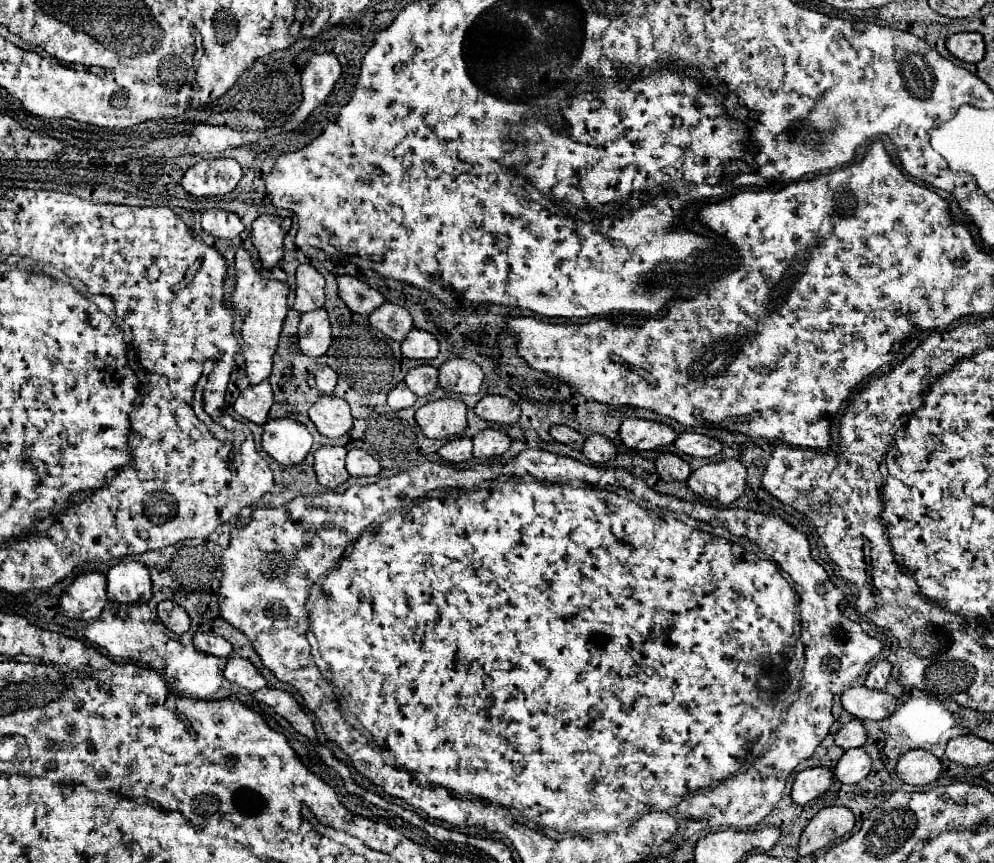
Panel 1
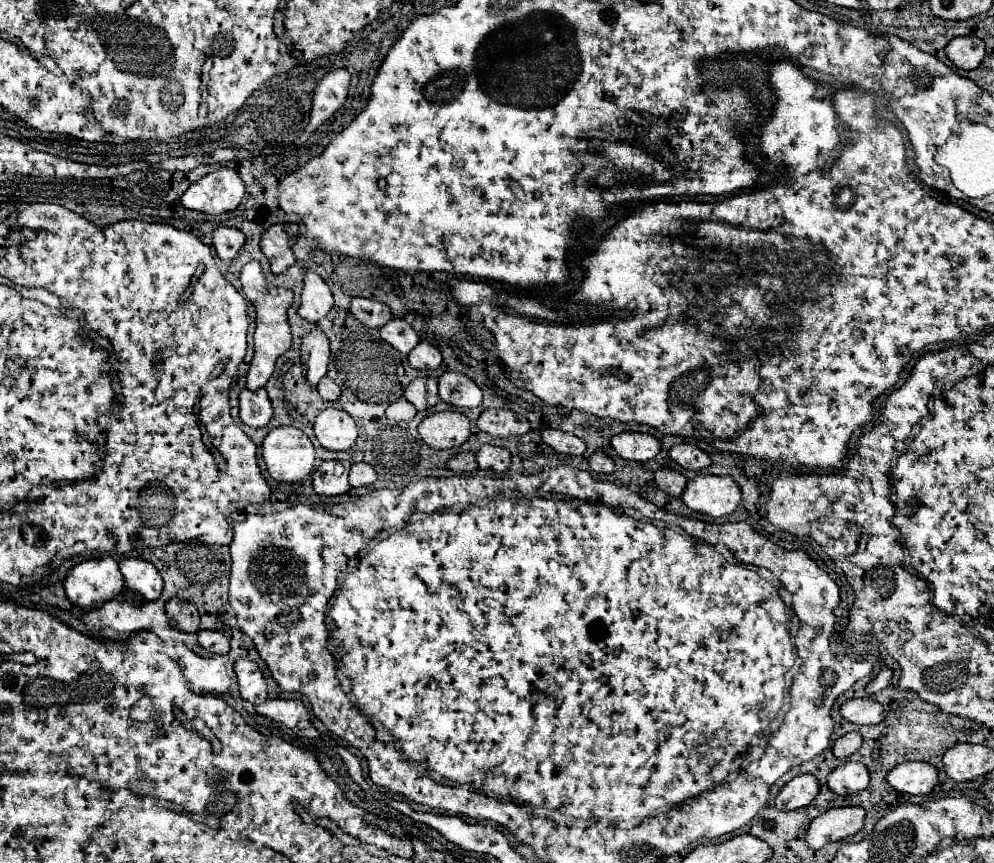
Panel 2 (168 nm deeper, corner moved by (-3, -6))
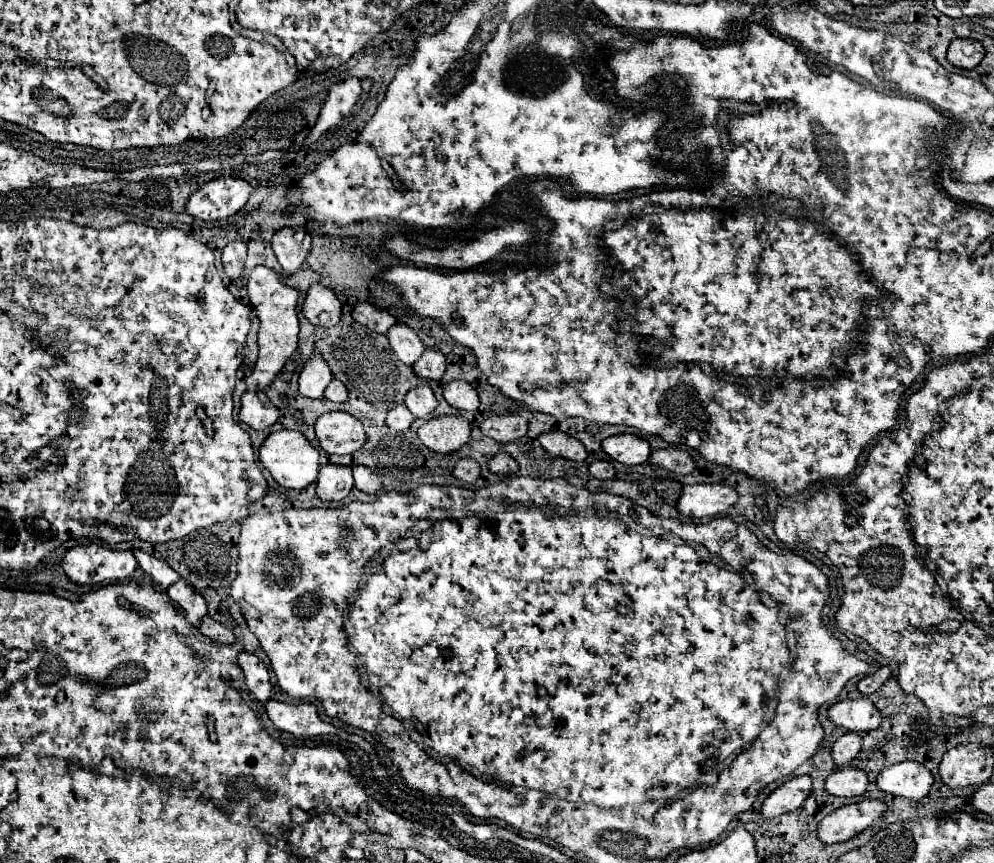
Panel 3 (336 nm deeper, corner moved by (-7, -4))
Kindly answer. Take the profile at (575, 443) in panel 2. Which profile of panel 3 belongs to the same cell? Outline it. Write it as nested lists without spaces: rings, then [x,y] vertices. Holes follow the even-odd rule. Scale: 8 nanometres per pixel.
[[[551,430],[551,432],[543,432],[539,436],[539,442],[541,446],[553,454],[553,456],[561,456],[561,458],[569,458],[569,460],[575,460],[575,462],[583,462],[587,458],[587,452],[585,452],[585,446],[565,434],[565,432],[559,432],[559,430]]]

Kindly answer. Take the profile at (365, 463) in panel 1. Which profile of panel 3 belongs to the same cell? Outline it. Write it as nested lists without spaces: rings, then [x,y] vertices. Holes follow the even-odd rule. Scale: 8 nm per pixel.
[[[353,466],[353,478],[355,478],[355,488],[361,492],[369,492],[375,494],[381,488],[379,478],[375,476],[375,472],[367,466]]]

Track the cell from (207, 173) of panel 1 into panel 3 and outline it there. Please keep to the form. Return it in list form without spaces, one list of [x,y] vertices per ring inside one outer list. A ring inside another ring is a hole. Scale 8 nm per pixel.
[[[217,176],[191,194],[187,214],[209,222],[225,220],[245,206],[251,192],[251,184],[241,178]]]

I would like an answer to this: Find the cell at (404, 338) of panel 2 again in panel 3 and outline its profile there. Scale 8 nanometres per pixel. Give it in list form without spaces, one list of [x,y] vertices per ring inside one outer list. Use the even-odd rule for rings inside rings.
[[[395,324],[393,328],[389,328],[387,332],[389,344],[393,348],[393,352],[399,356],[401,362],[405,362],[407,366],[413,366],[417,362],[417,358],[423,354],[425,346],[421,342],[421,338],[407,326],[407,324]]]

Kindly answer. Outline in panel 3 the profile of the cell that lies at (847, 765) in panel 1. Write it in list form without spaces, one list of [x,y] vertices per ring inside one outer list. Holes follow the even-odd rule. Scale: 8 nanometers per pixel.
[[[837,768],[827,776],[825,790],[833,796],[861,796],[867,790],[867,772],[861,768]]]

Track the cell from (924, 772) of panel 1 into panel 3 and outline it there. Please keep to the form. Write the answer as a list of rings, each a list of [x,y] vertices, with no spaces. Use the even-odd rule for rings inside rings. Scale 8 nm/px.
[[[899,762],[877,776],[877,786],[893,796],[921,800],[933,786],[933,774],[921,762]]]

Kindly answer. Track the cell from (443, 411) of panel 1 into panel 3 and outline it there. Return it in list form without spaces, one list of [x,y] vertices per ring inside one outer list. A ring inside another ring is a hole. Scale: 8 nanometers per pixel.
[[[459,416],[431,418],[419,428],[417,436],[429,450],[447,454],[459,450],[469,442],[471,424]]]

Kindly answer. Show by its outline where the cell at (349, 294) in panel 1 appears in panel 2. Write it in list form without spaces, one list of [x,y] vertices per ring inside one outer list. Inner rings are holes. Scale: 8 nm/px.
[[[353,298],[349,310],[367,328],[381,328],[383,324],[387,324],[393,318],[387,304],[375,302],[369,298]]]

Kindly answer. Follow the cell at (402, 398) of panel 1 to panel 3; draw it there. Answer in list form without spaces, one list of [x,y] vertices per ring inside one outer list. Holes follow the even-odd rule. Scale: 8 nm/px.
[[[397,404],[395,408],[391,408],[391,410],[387,412],[385,424],[387,424],[391,430],[395,430],[395,432],[403,432],[403,430],[407,430],[407,428],[413,424],[413,420],[415,420],[415,416],[407,410],[407,406],[405,406],[405,404]]]

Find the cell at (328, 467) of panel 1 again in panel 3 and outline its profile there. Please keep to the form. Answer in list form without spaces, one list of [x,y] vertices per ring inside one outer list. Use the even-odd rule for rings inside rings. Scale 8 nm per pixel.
[[[323,464],[317,478],[317,496],[321,500],[343,500],[353,490],[351,466]]]

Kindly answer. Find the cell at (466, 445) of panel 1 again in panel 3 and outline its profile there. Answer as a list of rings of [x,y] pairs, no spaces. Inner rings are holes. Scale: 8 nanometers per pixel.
[[[461,458],[453,468],[453,476],[463,482],[475,482],[479,474],[481,474],[481,466],[473,458]]]

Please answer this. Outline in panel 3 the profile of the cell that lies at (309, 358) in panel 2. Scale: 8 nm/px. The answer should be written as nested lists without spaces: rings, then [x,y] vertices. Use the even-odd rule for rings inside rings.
[[[317,352],[309,358],[309,362],[301,370],[299,392],[307,398],[323,398],[323,390],[329,386],[331,380],[333,380],[333,374],[329,370],[329,364]]]

